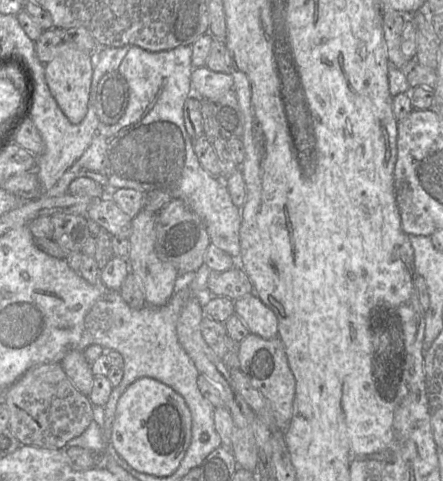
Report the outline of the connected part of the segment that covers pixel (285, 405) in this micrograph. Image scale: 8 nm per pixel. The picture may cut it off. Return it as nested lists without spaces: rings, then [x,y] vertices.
[[[249,334],[239,343],[239,369],[268,401],[280,427],[291,418],[296,382],[289,367],[285,347],[278,337],[264,339]]]

